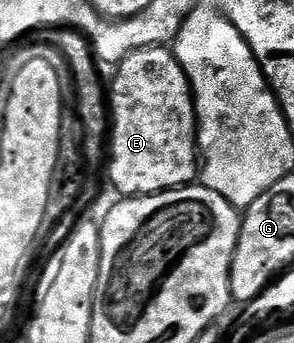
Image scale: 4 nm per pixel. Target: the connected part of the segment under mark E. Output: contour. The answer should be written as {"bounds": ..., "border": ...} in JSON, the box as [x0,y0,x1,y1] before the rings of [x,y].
{"bounds":[107,46,198,196],"border":[[[151,46],[142,48],[126,56],[115,67],[116,79],[110,82],[110,157],[107,159],[108,178],[124,196],[138,194],[160,194],[163,190],[176,190],[179,186],[195,183],[198,178],[198,147],[196,144],[196,101],[192,99],[192,86],[188,83],[186,72],[168,46]]]}

